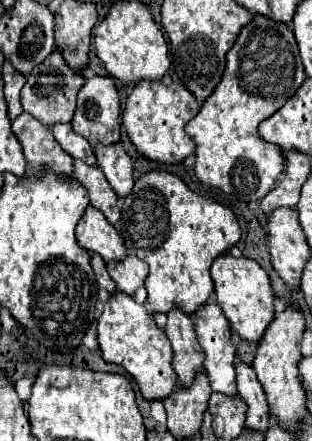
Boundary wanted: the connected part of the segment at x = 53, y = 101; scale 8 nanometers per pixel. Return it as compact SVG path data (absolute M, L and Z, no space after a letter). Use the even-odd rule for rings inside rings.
M54 50L46 56L44 62L34 66L30 74L26 74L26 84L22 88L22 108L24 112L38 118L42 124L52 126L56 122L70 122L76 110L76 96L80 86L86 82L84 70L72 70L66 66L62 58L62 50Z

